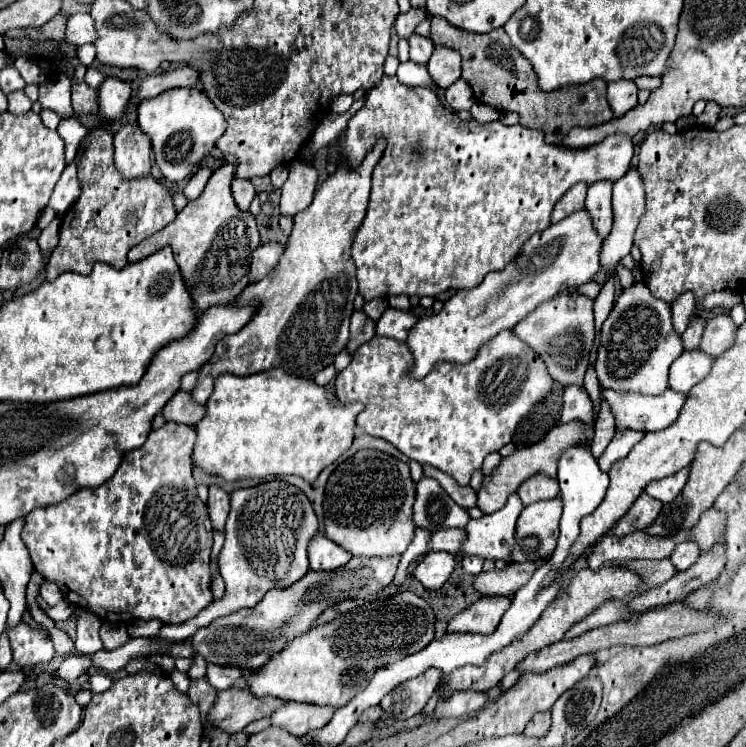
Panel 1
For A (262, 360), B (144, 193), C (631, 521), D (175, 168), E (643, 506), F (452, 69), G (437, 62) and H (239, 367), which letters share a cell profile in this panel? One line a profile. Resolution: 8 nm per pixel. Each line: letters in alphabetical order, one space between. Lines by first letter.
A H
B
C E
D
F G

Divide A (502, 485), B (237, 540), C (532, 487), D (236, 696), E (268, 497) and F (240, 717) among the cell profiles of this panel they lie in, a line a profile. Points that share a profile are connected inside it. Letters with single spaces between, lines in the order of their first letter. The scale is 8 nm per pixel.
A
B E
C
D F

